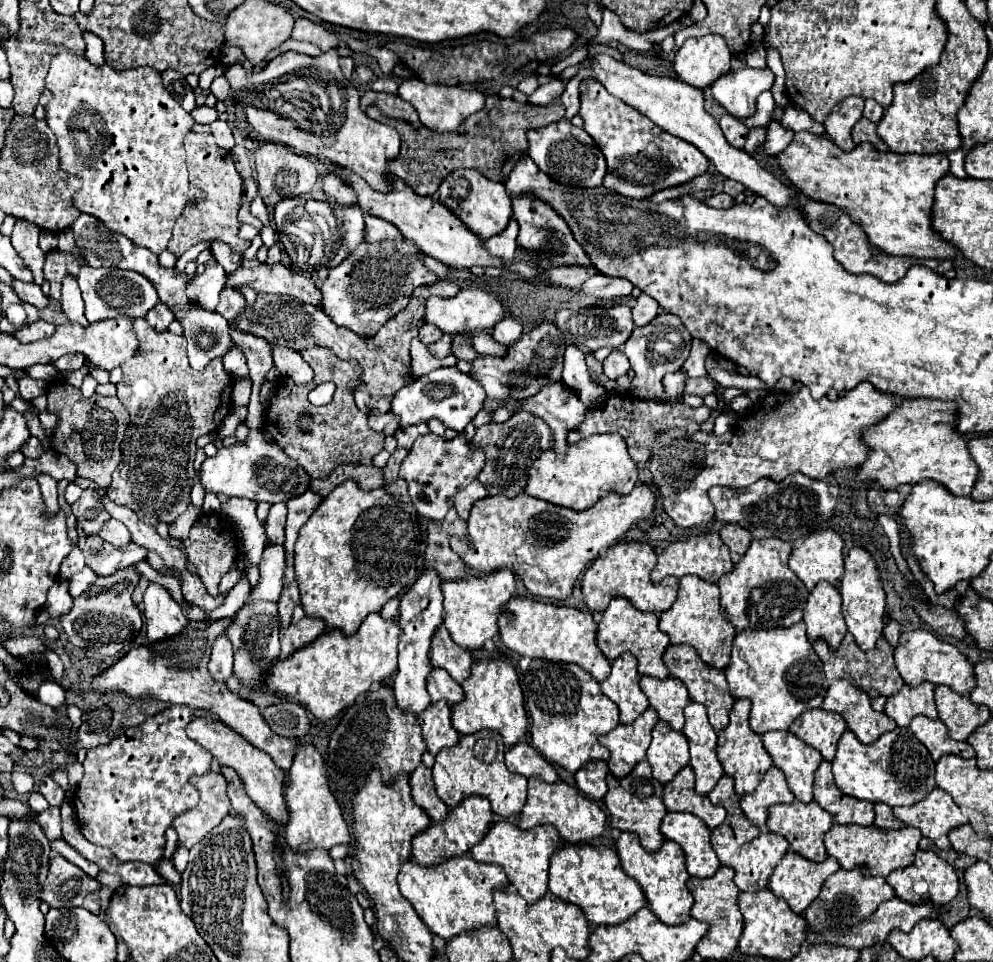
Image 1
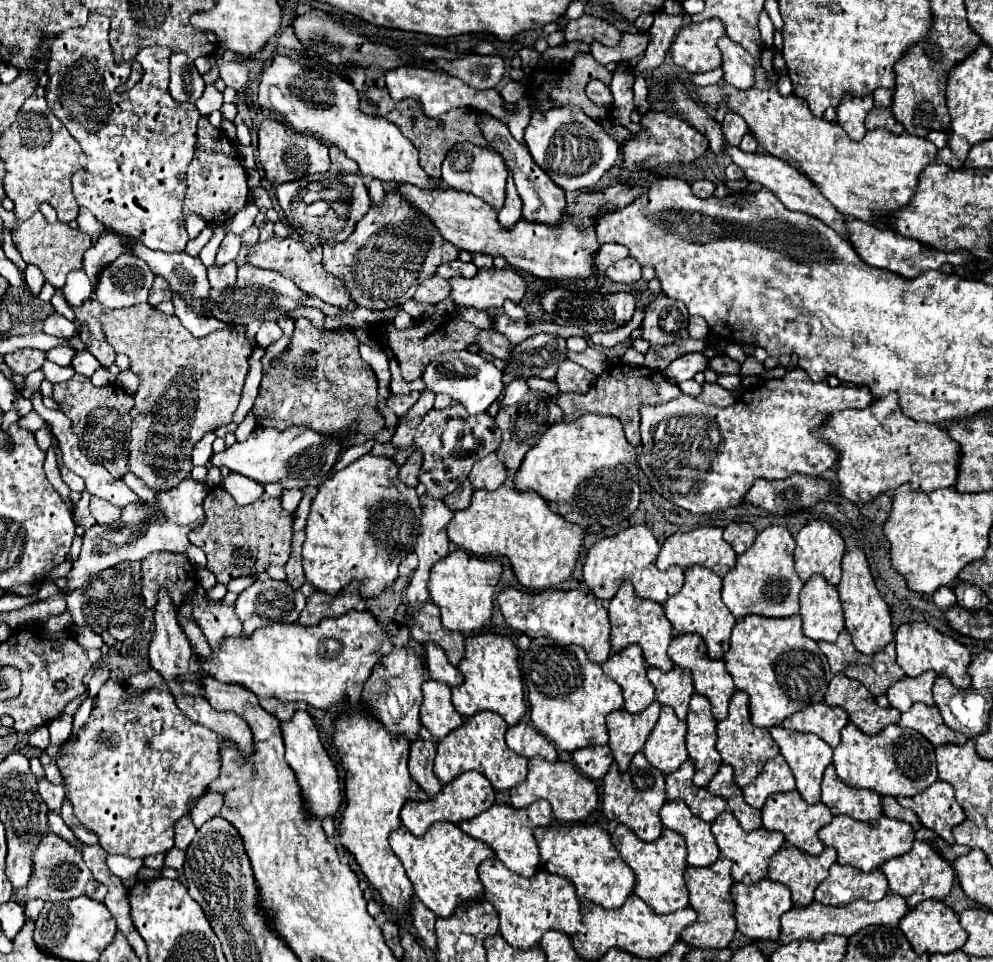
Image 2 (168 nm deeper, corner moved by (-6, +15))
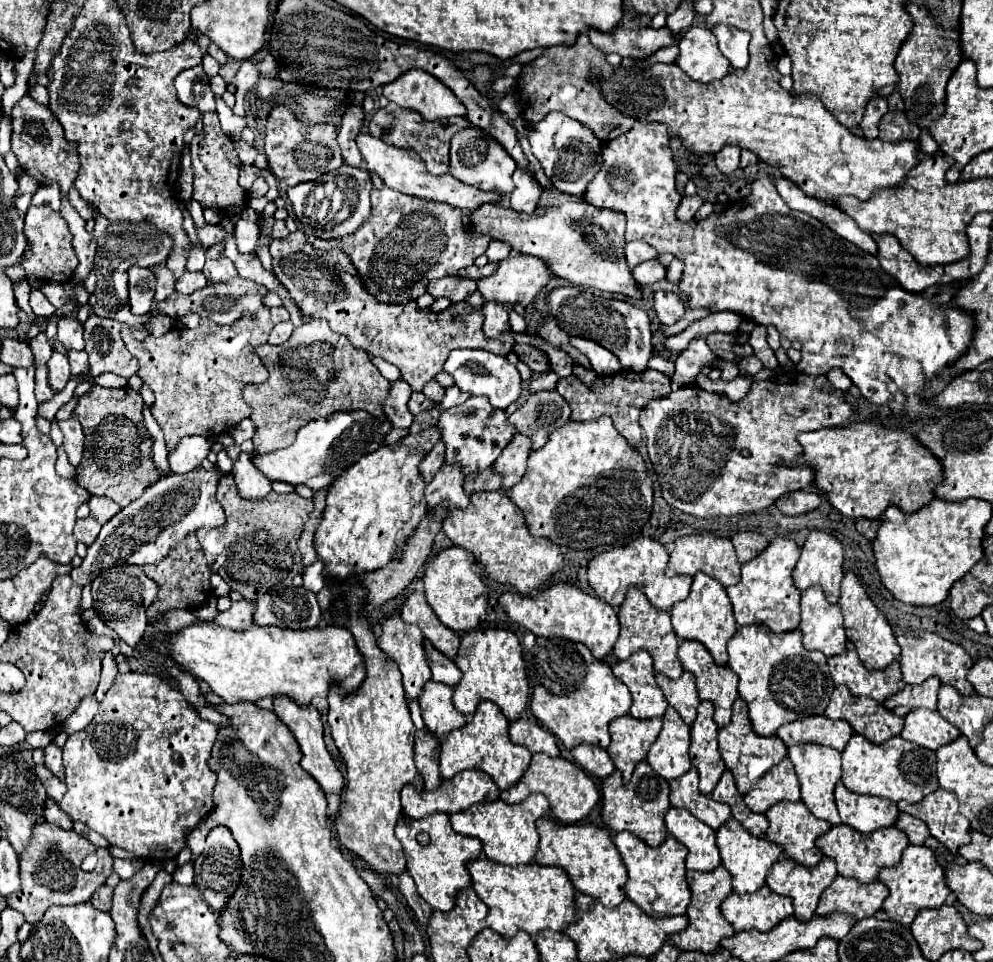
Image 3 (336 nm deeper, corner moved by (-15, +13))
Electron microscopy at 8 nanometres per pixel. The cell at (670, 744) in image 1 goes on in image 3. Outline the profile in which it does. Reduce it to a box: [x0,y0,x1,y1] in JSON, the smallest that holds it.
[646,707,692,781]

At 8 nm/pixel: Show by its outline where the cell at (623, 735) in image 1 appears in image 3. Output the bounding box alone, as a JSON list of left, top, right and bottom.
[608,715,662,783]

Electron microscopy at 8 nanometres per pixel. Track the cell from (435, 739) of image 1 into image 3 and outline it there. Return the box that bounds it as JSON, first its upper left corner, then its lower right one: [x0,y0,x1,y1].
[420,681,466,737]

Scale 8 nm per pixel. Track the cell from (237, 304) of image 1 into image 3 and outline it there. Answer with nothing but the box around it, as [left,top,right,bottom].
[202,257,238,283]

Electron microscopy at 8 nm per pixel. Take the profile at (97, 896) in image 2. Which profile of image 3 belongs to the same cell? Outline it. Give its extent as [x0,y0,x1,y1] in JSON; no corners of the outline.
[90,885,114,911]

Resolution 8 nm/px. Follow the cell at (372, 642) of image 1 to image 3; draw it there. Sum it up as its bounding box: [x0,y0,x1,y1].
[146,623,366,707]

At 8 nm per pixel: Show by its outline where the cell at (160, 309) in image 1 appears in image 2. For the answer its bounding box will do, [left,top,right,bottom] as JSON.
[149,277,171,305]

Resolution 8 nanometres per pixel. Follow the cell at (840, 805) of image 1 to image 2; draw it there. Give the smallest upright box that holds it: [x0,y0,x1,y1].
[821,765,883,823]

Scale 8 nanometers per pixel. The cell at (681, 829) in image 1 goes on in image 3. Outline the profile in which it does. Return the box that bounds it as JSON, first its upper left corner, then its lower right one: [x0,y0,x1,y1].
[666,809,722,871]

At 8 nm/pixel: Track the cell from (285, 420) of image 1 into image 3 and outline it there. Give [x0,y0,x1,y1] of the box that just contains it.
[244,319,390,453]

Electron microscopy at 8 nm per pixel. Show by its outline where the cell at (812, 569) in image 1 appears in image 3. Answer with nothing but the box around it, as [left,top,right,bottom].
[794,529,844,603]

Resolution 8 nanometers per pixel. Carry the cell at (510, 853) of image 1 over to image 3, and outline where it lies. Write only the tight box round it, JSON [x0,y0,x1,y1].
[450,793,550,867]

